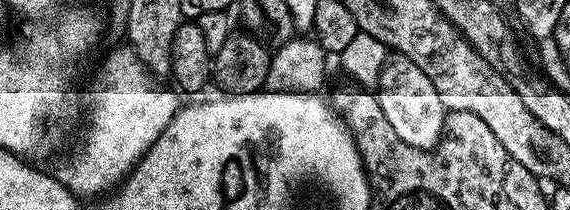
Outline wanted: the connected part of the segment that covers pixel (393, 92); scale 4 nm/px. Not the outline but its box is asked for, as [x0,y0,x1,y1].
[375,54,447,151]

